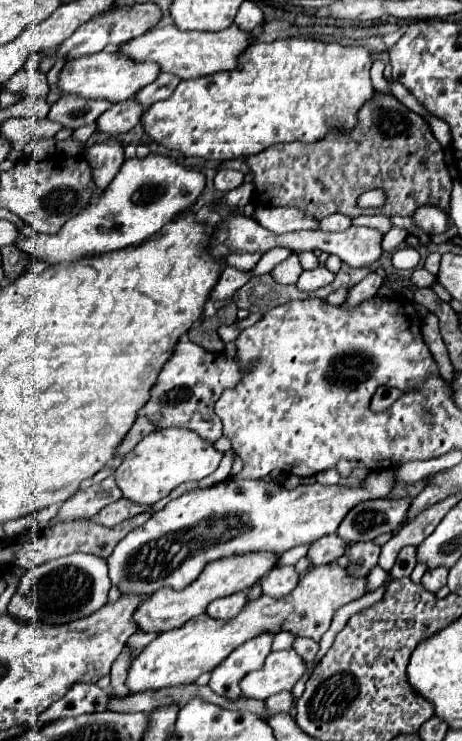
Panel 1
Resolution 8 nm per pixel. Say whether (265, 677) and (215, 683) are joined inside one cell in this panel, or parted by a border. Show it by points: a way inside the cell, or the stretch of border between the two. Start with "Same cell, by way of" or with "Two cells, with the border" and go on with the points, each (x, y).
Two cells, with the border (244, 696), (239, 687), (240, 680), (246, 674), (252, 672), (252, 670), (259, 670), (259, 667), (264, 665), (266, 656), (271, 651)

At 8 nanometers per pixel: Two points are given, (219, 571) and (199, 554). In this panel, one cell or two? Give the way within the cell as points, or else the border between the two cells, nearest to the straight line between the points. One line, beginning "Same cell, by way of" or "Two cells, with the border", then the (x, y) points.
Two cells, with the border (192, 584), (192, 582), (196, 581), (196, 578), (200, 577), (204, 568), (207, 565), (211, 565), (212, 562), (221, 561), (229, 557), (242, 556)

